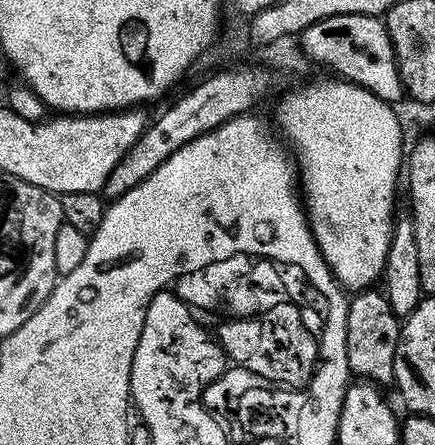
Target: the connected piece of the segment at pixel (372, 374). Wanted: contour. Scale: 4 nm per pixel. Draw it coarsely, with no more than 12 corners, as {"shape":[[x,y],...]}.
{"shape":[[379,289],[353,293],[343,357],[377,387],[393,385],[402,322]]}

